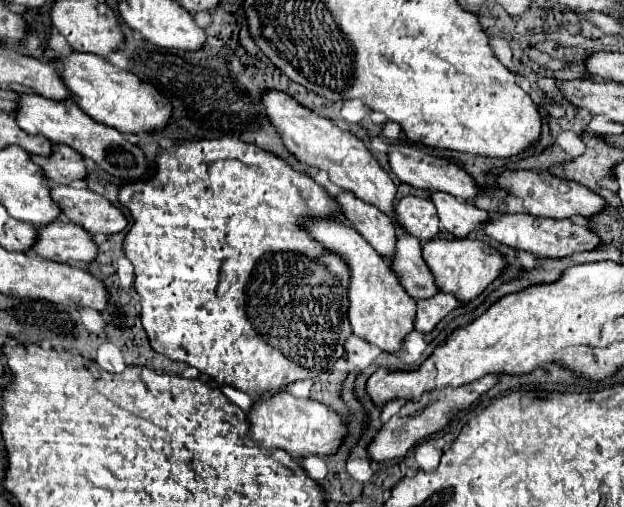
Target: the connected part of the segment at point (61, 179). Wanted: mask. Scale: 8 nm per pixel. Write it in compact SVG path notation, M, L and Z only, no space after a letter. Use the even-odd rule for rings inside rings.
M52 144L52 154L48 158L32 156L32 160L44 170L52 184L70 184L72 180L86 176L84 158L64 144Z

